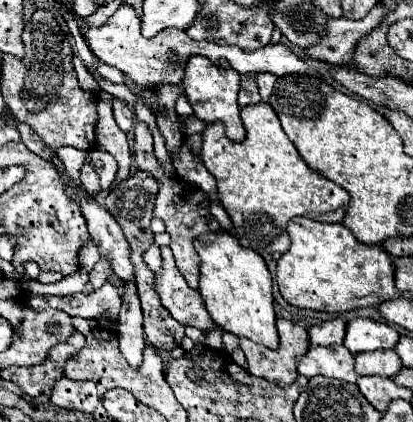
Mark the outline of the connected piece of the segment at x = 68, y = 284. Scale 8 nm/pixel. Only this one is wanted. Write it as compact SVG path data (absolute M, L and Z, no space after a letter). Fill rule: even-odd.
M78 272L64 277L62 280L50 284L42 284L36 280L21 283L24 291L39 295L66 296L82 292L84 285L88 282L88 273Z

